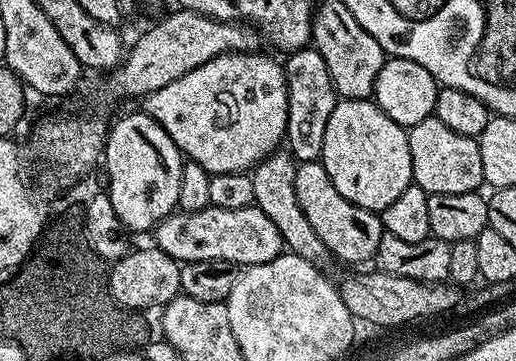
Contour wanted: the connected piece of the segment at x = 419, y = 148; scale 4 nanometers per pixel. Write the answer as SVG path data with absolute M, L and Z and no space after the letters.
M433 115L409 126L406 138L408 151L412 155L413 184L419 185L425 193L460 195L483 188L484 163L480 159L480 147L475 138L451 131Z

